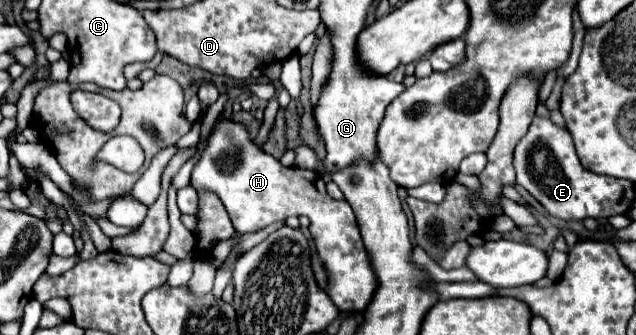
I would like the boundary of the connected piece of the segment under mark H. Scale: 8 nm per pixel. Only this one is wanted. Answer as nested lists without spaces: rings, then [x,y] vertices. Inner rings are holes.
[[[219,118],[209,136],[207,148],[193,166],[191,186],[197,192],[209,190],[217,194],[239,234],[259,232],[289,216],[307,216],[311,220],[311,236],[315,240],[319,260],[327,274],[325,292],[341,312],[363,312],[367,308],[377,288],[377,280],[371,270],[355,214],[345,200],[333,200],[325,192],[325,182],[317,172],[301,170],[297,166],[285,168],[277,158],[255,146],[245,124]]]

